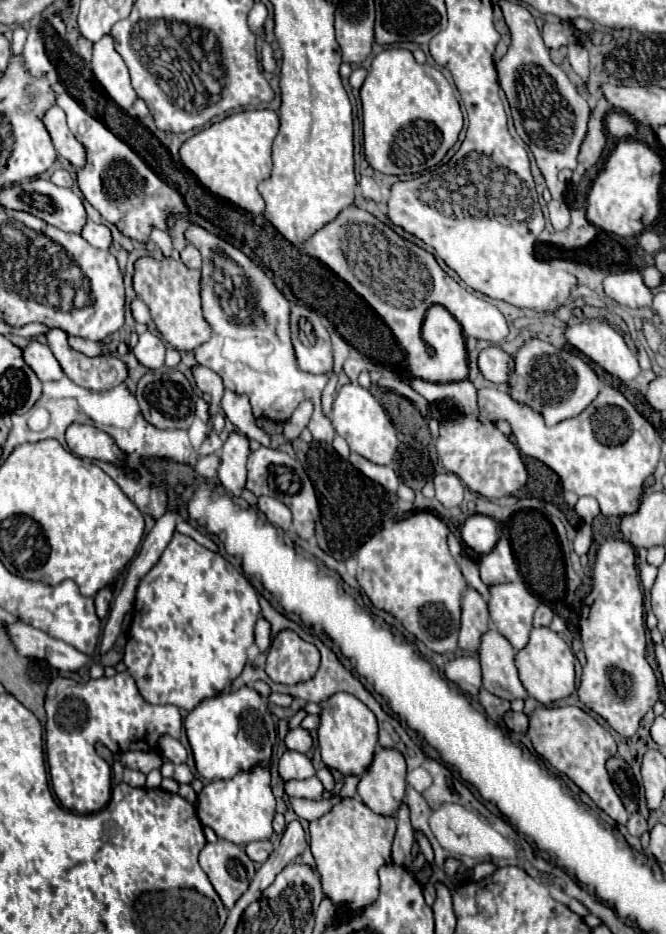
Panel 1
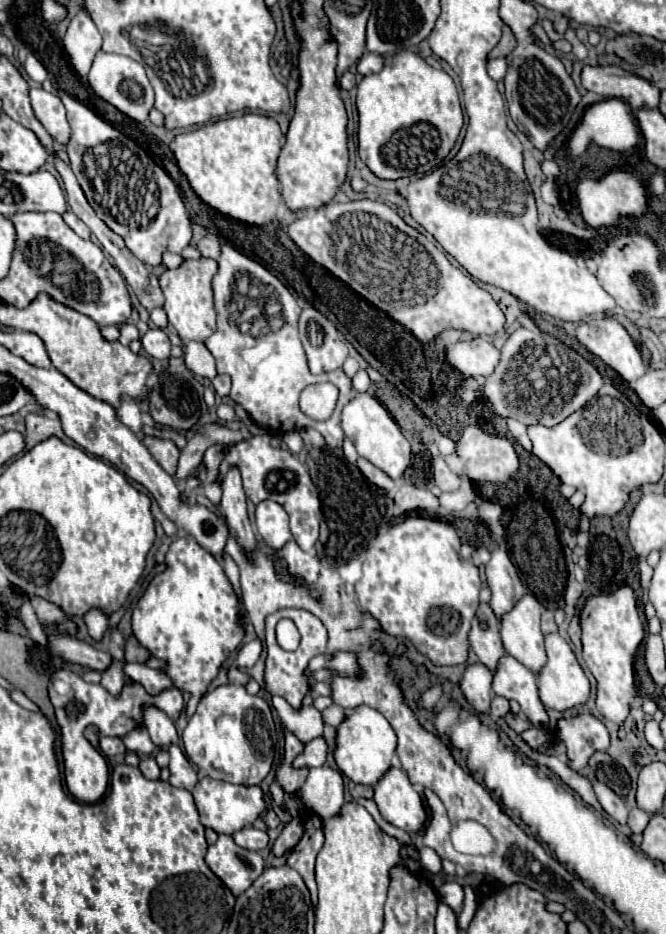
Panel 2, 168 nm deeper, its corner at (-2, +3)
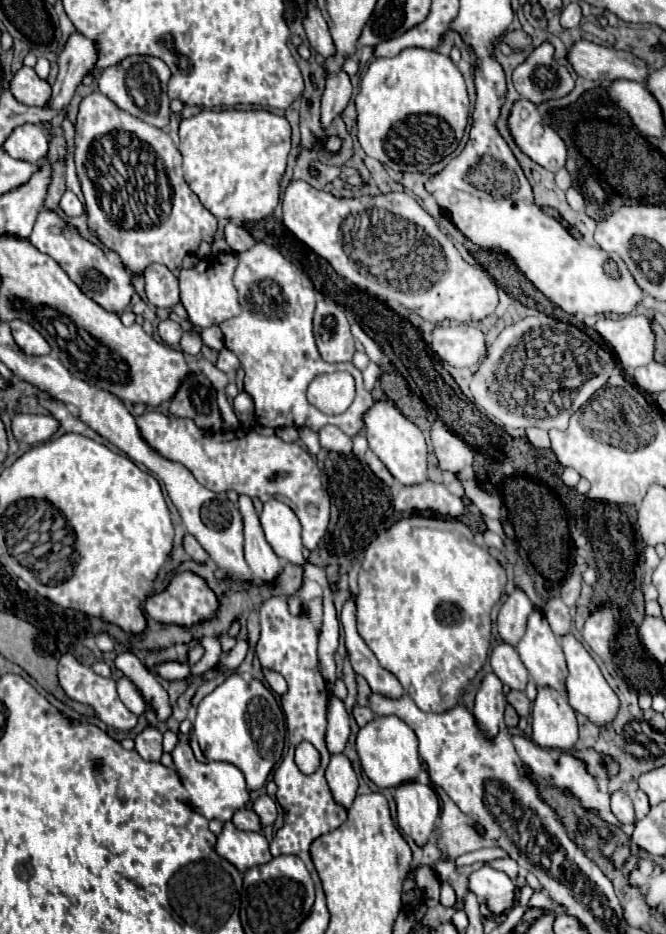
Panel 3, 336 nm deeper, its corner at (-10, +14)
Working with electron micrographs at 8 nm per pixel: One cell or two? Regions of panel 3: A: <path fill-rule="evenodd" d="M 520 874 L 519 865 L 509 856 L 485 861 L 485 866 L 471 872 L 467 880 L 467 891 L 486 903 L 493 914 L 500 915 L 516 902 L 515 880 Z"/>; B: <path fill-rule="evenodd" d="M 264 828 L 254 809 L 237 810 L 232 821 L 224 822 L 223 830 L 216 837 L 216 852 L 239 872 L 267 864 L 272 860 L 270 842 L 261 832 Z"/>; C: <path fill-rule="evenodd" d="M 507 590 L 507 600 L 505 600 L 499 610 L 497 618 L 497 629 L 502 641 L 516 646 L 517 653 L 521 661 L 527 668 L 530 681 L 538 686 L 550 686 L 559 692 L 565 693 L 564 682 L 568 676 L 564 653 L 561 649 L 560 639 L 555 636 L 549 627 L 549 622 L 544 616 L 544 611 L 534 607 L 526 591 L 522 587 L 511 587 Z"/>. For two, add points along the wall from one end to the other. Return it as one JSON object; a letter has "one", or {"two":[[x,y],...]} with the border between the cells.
{"A":{"two":[[485,865],[503,871],[514,882]]},"B":{"two":[[232,820],[239,829],[259,832]]},"C":{"two":[[533,606],[527,615],[523,633],[516,645]]}}

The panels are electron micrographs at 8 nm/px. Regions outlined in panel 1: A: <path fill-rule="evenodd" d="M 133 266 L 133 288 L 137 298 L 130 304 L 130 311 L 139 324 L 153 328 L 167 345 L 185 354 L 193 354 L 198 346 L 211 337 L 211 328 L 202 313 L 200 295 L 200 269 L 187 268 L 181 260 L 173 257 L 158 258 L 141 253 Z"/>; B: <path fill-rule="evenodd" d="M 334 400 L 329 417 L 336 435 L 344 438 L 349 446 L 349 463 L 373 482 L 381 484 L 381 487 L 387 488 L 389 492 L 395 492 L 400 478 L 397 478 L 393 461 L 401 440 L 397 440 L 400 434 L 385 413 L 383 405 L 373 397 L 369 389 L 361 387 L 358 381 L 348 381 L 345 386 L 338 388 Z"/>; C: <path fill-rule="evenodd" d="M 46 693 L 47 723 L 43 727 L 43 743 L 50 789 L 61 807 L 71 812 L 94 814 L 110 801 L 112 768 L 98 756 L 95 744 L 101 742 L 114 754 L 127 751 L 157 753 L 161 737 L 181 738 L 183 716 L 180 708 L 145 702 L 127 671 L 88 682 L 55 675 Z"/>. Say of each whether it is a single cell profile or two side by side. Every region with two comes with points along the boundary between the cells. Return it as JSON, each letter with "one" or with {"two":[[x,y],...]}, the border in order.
{"A":{"two":[[137,297],[148,308],[152,325]]},"B":{"two":[[350,452],[355,451],[375,463],[392,465]]},"C":"one"}

